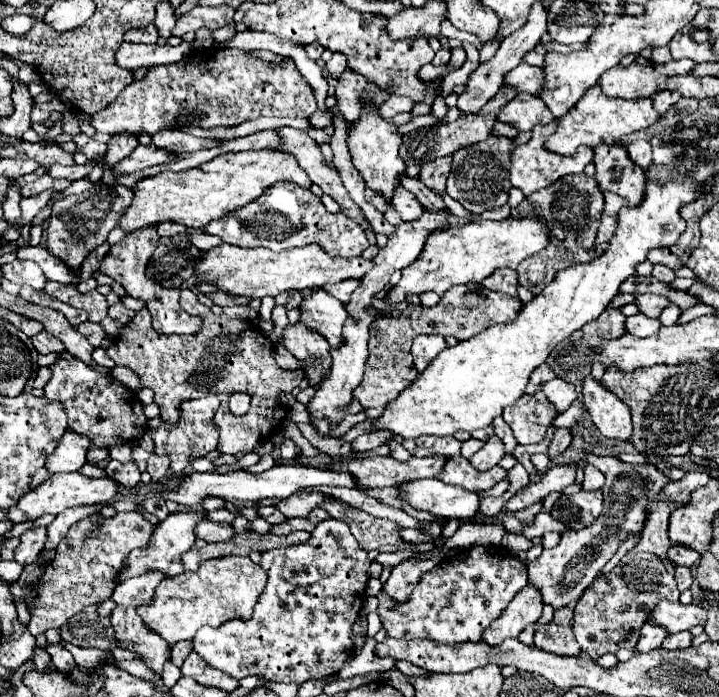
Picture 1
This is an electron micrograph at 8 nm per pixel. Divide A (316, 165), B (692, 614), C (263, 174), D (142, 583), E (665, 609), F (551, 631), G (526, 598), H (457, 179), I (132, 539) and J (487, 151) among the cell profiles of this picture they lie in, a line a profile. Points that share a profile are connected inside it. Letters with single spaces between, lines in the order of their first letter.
A
B E
C
D
F
G
H J
I

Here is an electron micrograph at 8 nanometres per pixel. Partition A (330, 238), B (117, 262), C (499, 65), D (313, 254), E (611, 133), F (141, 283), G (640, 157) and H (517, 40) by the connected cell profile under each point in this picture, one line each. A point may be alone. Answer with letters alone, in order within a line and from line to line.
A
B F
C H
D
E
G

